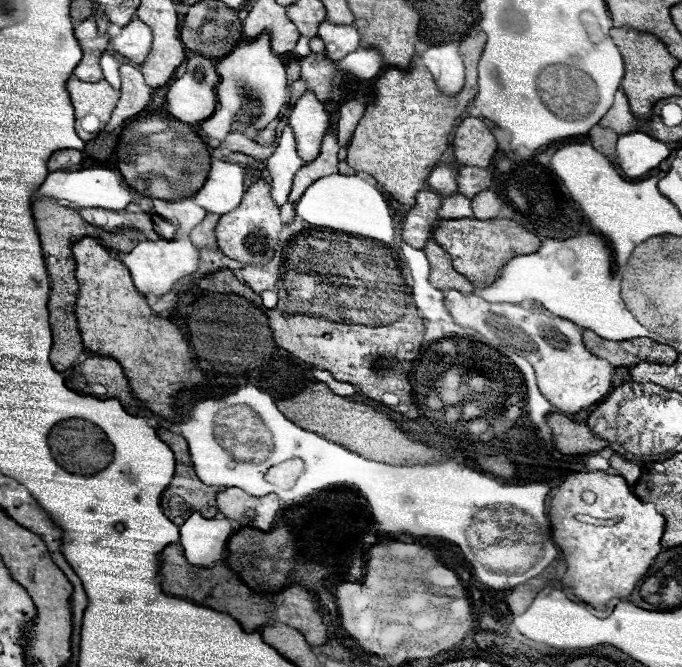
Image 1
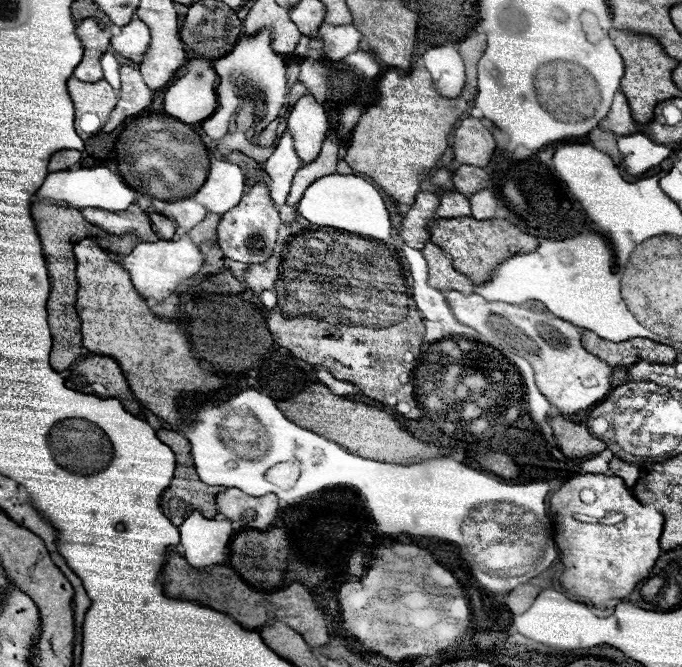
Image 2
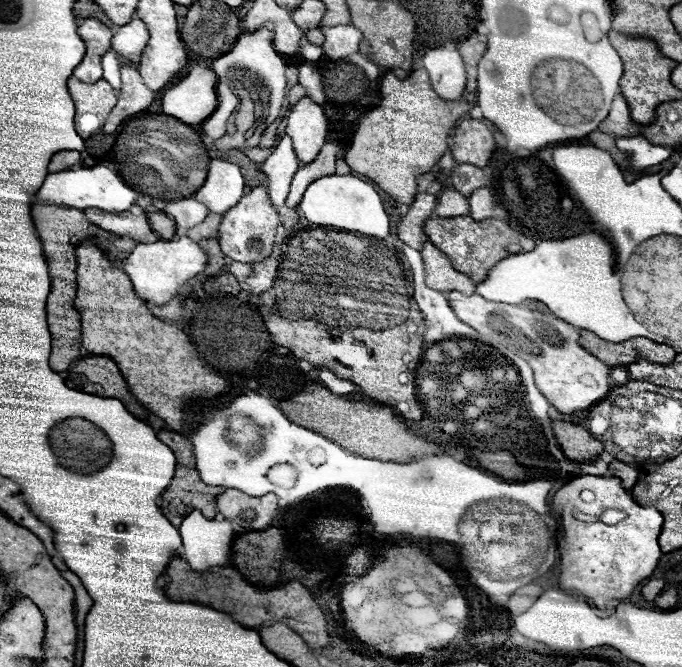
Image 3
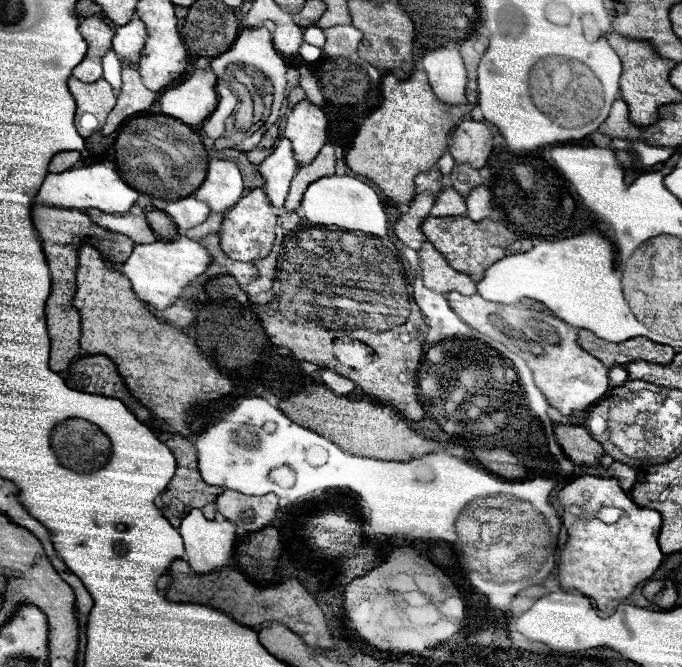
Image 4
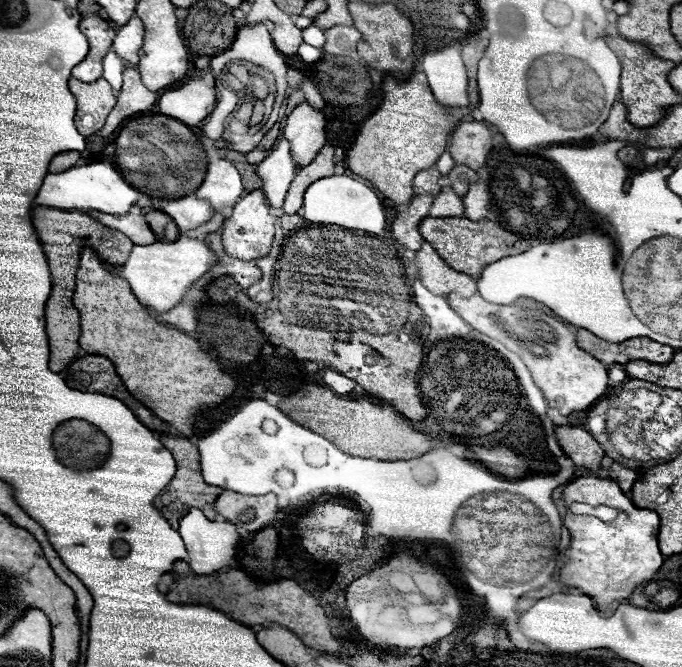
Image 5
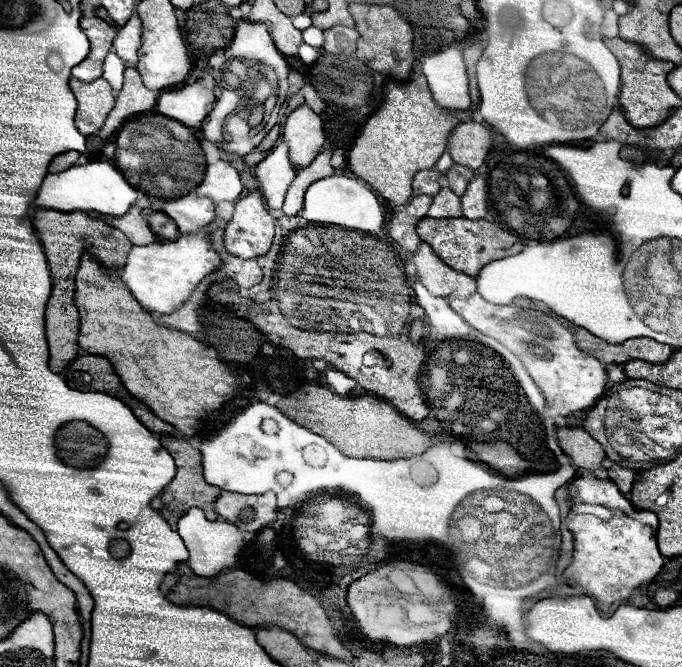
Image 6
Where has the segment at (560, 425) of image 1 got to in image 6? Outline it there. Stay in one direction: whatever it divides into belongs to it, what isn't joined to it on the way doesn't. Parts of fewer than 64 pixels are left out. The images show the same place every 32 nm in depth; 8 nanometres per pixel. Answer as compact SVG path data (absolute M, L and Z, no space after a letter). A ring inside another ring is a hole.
M558 428L558 442L574 466L586 468L590 472L598 470L604 460L604 448L580 428Z

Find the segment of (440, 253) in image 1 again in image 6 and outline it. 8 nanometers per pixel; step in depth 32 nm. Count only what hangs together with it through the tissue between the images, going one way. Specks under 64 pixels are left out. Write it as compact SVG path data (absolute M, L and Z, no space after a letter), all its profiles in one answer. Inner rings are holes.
M426 242L420 244L420 250L412 256L412 262L416 264L420 282L424 282L432 294L448 296L458 292L460 296L468 296L476 292L476 280L446 266Z

